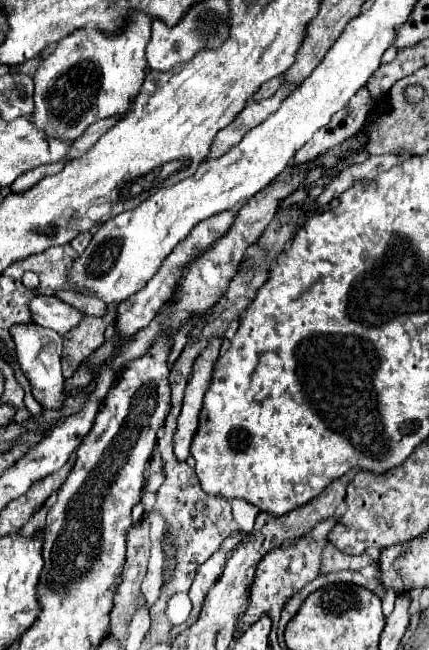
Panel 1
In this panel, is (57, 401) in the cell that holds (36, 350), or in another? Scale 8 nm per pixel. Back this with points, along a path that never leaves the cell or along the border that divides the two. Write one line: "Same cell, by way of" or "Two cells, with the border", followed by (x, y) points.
Same cell, by way of (29, 365), (57, 400)

